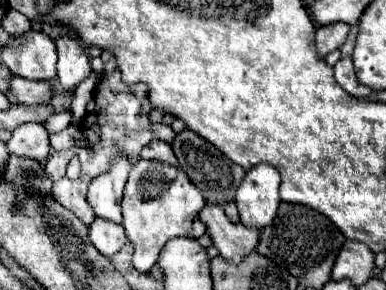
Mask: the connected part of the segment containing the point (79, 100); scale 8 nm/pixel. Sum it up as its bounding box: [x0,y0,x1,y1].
[71,72,99,122]

